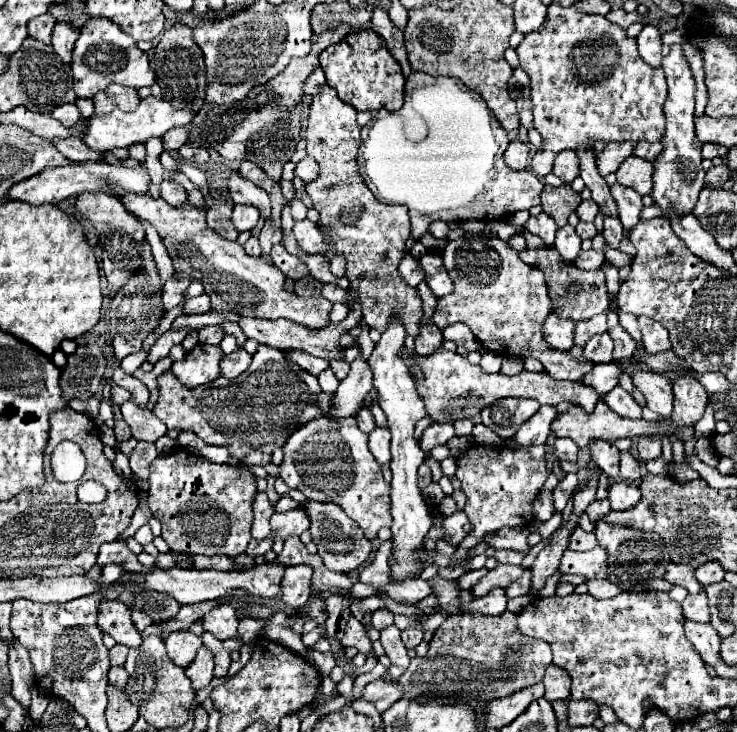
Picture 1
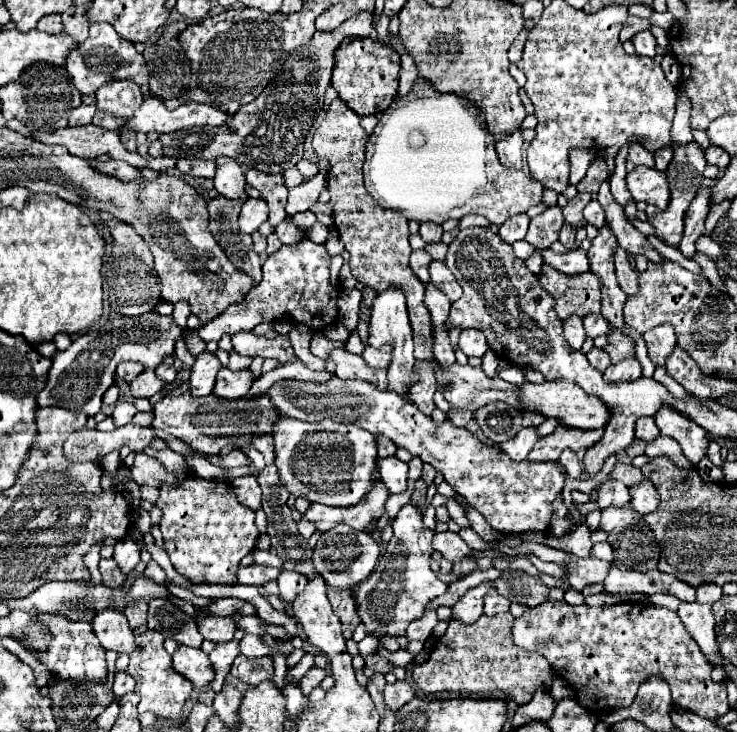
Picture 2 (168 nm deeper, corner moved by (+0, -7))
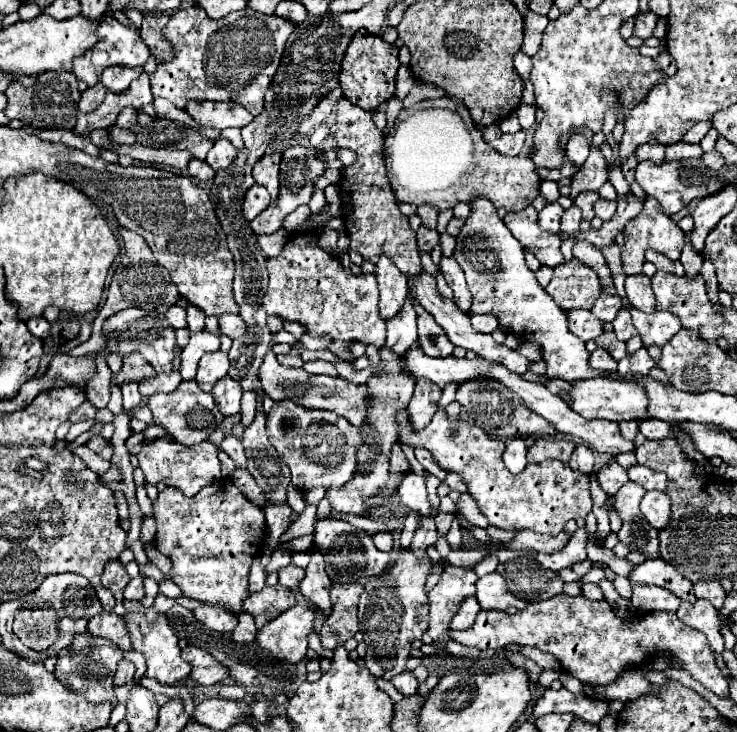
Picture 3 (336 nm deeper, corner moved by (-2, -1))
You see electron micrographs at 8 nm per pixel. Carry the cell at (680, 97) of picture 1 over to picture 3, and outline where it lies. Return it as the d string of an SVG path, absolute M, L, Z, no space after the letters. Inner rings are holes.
M647 197L644 201L642 213L638 217L634 217L632 221L628 221L628 225L624 227L624 239L626 245L622 247L622 265L624 265L624 273L626 275L634 275L634 273L642 273L642 263L644 263L644 253L648 247L668 255L670 259L678 259L680 251L684 247L684 231L678 227L678 223L668 217L666 213L660 209L658 201L652 197Z

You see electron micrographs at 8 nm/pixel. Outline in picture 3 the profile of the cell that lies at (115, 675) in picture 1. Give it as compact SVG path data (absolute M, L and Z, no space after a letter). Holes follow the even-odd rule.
M122 659L122 661L118 663L116 675L114 675L114 685L120 687L120 685L126 685L126 683L132 683L132 681L134 681L134 673L136 673L134 663Z

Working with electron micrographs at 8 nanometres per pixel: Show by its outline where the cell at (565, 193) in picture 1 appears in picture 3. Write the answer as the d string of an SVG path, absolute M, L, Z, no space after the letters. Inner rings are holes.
M582 191L582 193L574 199L574 205L580 207L582 217L584 217L586 221L592 221L592 217L594 217L592 205L594 205L596 199L598 199L598 193L596 193L596 191Z

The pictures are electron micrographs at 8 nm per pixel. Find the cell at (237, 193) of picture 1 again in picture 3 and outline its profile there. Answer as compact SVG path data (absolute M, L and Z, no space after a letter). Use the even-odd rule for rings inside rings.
M216 139L214 147L208 151L208 157L206 157L206 163L214 169L214 171L222 171L222 169L228 169L232 165L232 161L236 159L238 151L236 147L228 141L228 139Z

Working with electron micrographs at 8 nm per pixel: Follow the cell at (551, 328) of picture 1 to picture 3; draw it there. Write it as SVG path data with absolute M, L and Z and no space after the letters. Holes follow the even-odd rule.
M586 309L570 311L568 325L570 325L570 333L580 337L582 341L596 339L602 333L602 321L596 321L596 317L592 317L592 313Z

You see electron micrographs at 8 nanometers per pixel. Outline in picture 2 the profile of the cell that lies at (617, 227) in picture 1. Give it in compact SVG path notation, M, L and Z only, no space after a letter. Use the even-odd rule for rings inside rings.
M620 247L614 253L614 263L616 263L616 277L618 277L618 285L622 287L622 291L626 295L636 295L638 293L638 273L630 267L628 263L628 253L624 253Z

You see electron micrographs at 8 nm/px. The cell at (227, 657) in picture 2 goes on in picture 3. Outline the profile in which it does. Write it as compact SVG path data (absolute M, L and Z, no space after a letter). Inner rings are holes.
M240 613L238 615L238 627L232 631L232 641L234 643L242 643L248 645L254 641L256 635L256 625L254 625L254 617L250 613Z

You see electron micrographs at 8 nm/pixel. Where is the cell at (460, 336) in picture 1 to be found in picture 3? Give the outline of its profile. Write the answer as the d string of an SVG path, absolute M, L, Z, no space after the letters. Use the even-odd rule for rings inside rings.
M470 315L470 323L480 333L492 333L494 329L498 329L498 321L492 315Z

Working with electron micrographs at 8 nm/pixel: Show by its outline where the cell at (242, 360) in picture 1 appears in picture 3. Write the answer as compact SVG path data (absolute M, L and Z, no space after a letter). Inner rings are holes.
M230 375L222 377L220 381L216 381L214 389L212 389L216 407L224 413L224 415L234 415L240 411L240 399L242 399L242 387L236 379L232 379Z

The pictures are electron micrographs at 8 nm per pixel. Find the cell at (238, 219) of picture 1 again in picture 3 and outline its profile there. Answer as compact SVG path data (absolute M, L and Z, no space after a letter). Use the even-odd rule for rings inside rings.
M254 185L254 187L248 189L248 193L246 193L246 197L244 197L244 205L242 205L244 217L246 217L248 221L252 221L254 217L258 217L260 211L268 209L268 205L270 205L270 193L268 193L264 187Z

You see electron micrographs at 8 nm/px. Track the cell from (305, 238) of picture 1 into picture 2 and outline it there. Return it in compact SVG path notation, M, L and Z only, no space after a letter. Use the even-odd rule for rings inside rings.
M304 239L296 245L284 245L280 251L276 251L274 255L270 255L264 265L262 265L262 283L258 287L254 287L252 291L248 291L242 299L242 303L234 303L228 311L224 311L222 315L218 315L218 319L212 319L206 327L196 329L198 335L208 343L208 341L220 341L224 335L234 335L238 331L248 331L254 329L258 323L266 323L266 321L276 321L276 319L290 319L294 323L302 323L306 327L310 327L312 331L320 331L324 327L328 327L330 323L336 321L338 317L338 287L330 281L330 255L326 251L324 245L316 245L310 239Z

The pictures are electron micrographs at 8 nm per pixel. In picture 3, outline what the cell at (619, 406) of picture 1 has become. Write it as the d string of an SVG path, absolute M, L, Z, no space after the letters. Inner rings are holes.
M644 419L640 423L640 433L646 439L664 439L664 437L672 437L670 433L670 423L664 423L660 419Z

